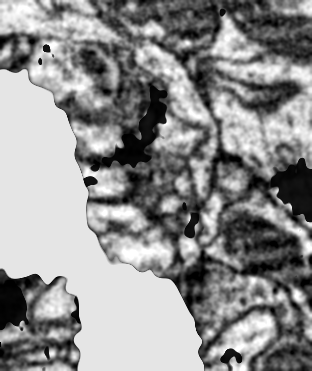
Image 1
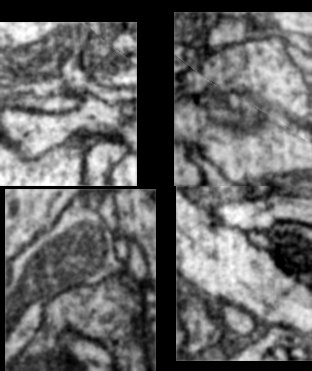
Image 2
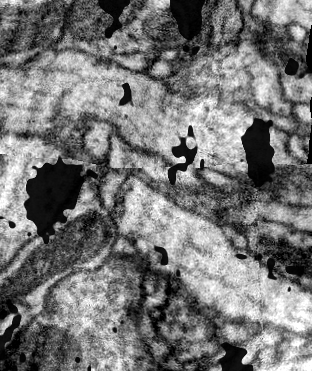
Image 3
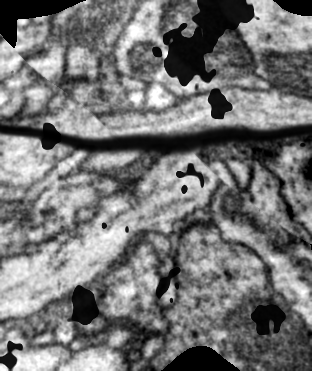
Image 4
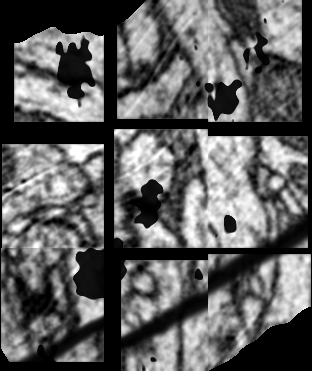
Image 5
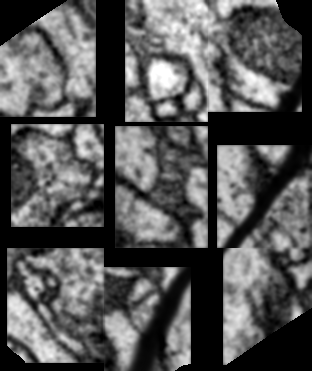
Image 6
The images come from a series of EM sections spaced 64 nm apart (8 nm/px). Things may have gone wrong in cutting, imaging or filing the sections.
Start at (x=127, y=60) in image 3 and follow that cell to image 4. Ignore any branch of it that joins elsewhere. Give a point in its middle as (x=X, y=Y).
(x=156, y=98)

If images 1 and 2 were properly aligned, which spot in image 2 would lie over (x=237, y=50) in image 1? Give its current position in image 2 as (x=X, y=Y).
(x=68, y=82)

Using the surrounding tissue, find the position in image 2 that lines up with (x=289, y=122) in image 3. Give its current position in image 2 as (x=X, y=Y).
(x=310, y=120)

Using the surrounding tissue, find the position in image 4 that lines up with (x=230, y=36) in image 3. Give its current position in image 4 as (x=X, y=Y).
(x=77, y=62)

